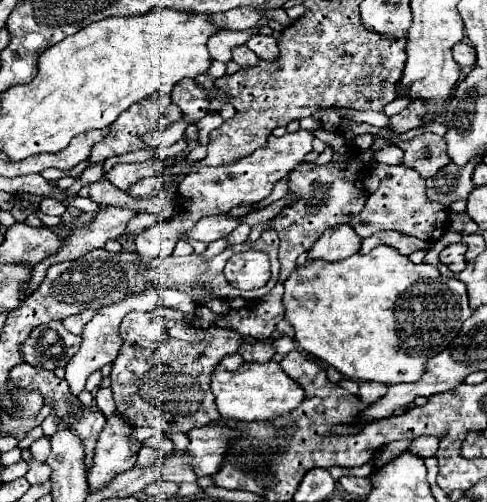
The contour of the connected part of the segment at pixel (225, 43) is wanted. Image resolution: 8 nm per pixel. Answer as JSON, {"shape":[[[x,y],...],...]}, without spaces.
{"shape":[[[253,28],[253,30],[245,30],[245,32],[231,32],[231,30],[219,30],[215,32],[213,36],[209,36],[207,40],[207,50],[209,54],[219,60],[219,62],[229,62],[231,60],[231,48],[237,46],[237,44],[245,44],[249,40],[251,34],[255,34],[259,30]]]}

